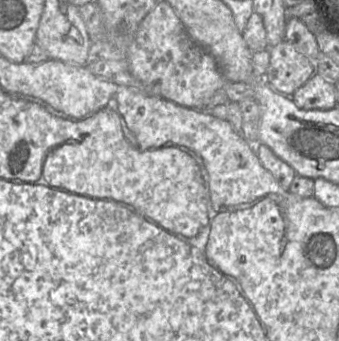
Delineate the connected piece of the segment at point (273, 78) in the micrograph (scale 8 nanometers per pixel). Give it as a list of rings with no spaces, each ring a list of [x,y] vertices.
[[[287,40],[269,47],[268,50],[270,63],[265,79],[281,94],[291,97],[316,73],[311,60]]]

